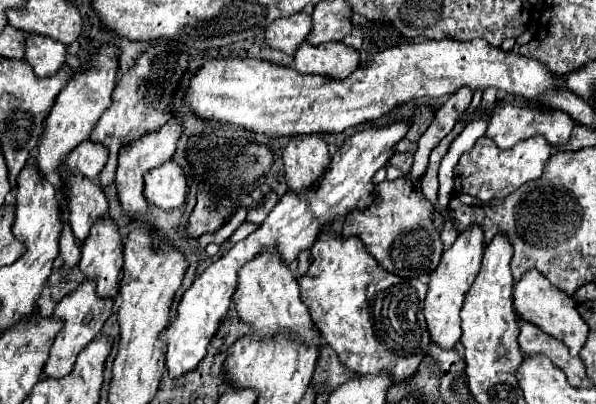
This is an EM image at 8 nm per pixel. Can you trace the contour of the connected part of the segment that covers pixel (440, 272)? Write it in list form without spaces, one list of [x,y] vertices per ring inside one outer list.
[[[471,227],[463,231],[457,241],[443,253],[441,263],[431,273],[427,297],[425,297],[425,309],[423,315],[427,319],[429,335],[435,345],[441,349],[453,349],[455,343],[461,339],[461,317],[459,311],[463,307],[465,295],[469,293],[469,287],[473,285],[483,257],[483,231],[479,227]]]

